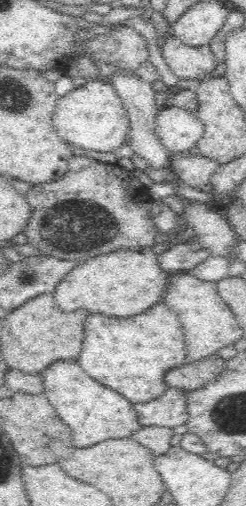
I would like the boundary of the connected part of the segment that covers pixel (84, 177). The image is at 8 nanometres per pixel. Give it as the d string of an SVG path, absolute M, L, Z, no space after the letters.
M71 157L63 178L32 185L26 192L30 219L24 234L43 255L77 264L116 250L153 247L158 232L151 218L152 199L133 171L89 157Z

